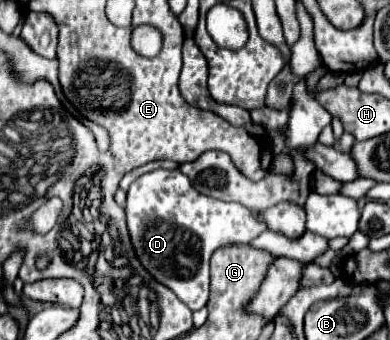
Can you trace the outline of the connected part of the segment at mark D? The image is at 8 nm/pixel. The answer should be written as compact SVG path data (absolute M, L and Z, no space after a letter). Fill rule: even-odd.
M159 168L147 172L127 190L125 218L139 262L191 310L201 310L209 300L209 258L219 244L247 244L265 232L265 224L255 216L257 212L241 204L223 204L195 192L189 178L179 170Z

